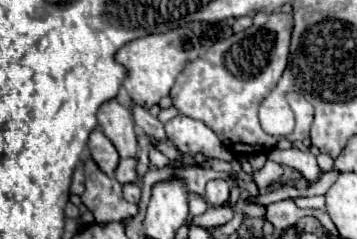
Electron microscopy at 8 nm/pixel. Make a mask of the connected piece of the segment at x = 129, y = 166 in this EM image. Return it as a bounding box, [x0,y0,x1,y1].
[116,159,140,185]

